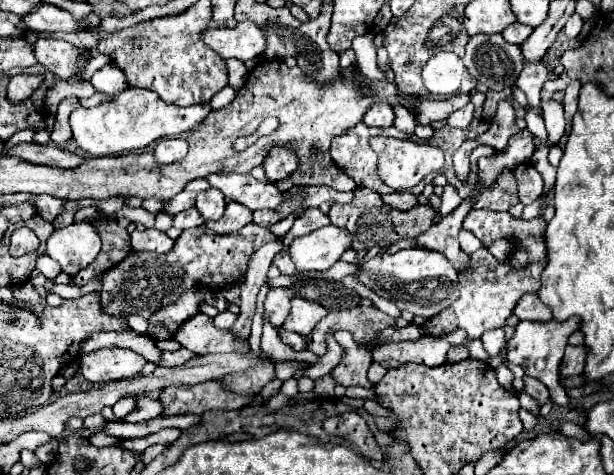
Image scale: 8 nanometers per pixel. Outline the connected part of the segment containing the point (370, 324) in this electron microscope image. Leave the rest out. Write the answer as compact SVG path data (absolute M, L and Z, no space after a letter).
M358 306L354 310L330 312L316 324L316 330L308 334L308 350L324 356L326 336L332 336L336 330L348 330L356 344L380 344L378 336L384 328L396 328L396 320L378 308Z

